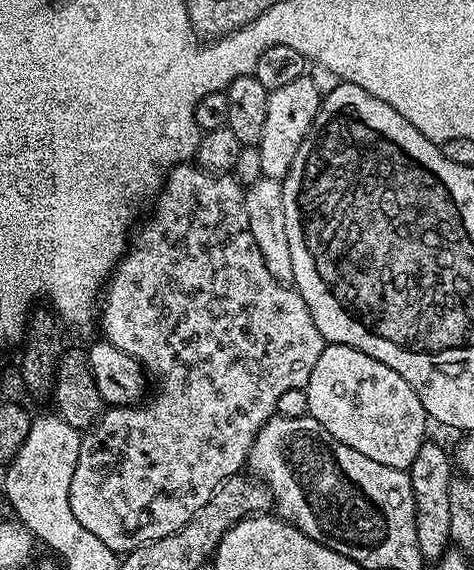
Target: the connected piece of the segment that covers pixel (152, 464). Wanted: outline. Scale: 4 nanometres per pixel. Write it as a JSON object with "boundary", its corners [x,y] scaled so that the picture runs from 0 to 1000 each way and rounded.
{"boundary":[[[405,284],[373,288],[354,304],[342,335],[327,346],[321,381],[295,402],[285,402],[270,439],[228,486],[207,533],[207,568],[211,561],[217,595],[295,637],[314,661],[329,660],[329,689],[321,704],[316,695],[302,712],[230,714],[175,760],[165,811],[156,818],[156,839],[148,846],[148,895],[156,895],[156,909],[165,909],[165,916],[173,916],[173,923],[198,937],[198,944],[232,958],[232,965],[247,972],[268,972],[291,958],[350,944],[350,937],[367,937],[367,930],[384,930],[384,923],[392,923],[392,916],[401,916],[401,909],[409,909],[409,902],[418,902],[418,895],[443,881],[451,860],[460,860],[477,839],[500,833],[521,816],[544,754],[584,728],[586,698],[595,698],[603,684],[648,682],[654,656],[671,637],[671,621],[679,621],[688,602],[671,572],[662,572],[662,558],[633,514],[622,504],[586,496],[570,474],[561,474],[561,460],[553,460],[553,446],[536,426],[536,411],[527,411],[527,382],[519,382],[517,325],[504,323],[494,311],[489,305],[432,302]]]}

